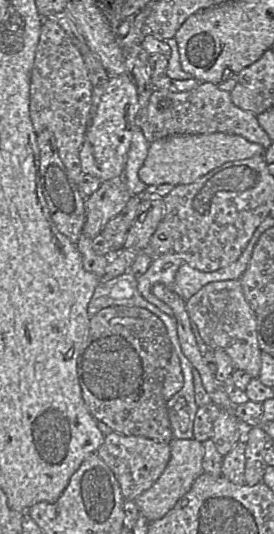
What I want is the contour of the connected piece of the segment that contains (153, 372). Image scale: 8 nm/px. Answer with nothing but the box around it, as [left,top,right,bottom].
[77,306,173,444]

